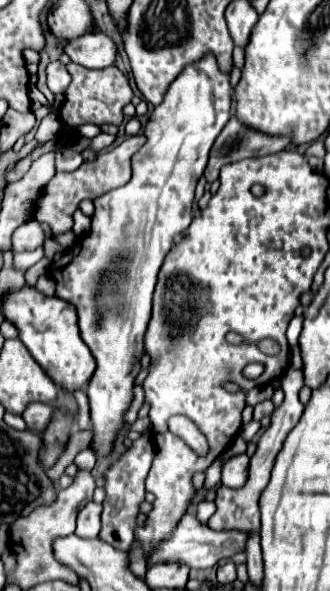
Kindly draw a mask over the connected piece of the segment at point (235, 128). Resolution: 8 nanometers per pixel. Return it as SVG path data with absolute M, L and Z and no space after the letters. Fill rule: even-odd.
M234 115L218 135L218 139L212 145L210 161L204 171L206 181L216 181L218 171L222 165L232 161L242 161L248 157L264 157L270 153L278 153L288 147L286 137L268 137L262 133L256 133L242 125Z

